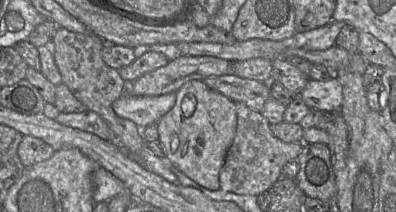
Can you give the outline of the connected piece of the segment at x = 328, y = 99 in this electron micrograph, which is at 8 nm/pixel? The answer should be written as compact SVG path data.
M337 78L327 81L310 80L299 93L310 109L323 112L339 112L343 102L343 88Z

